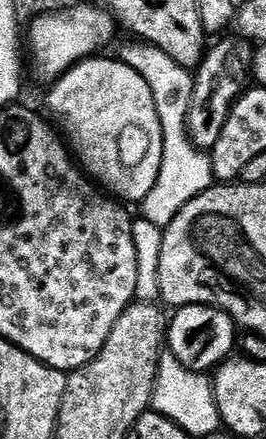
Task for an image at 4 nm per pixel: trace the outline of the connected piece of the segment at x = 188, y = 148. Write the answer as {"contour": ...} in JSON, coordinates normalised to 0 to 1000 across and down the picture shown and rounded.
{"contour":[[[504,98],[519,100],[474,100],[462,105],[451,137],[511,157],[553,182],[556,196],[586,223],[586,246],[602,260],[609,294],[617,296],[617,360],[602,383],[602,405],[586,410],[586,424],[571,428],[571,442],[556,442],[526,462],[526,476],[534,476],[538,497],[556,508],[583,510],[594,524],[620,524],[677,487],[677,478],[692,478],[692,469],[707,469],[707,460],[722,460],[722,451],[737,451],[767,433],[805,426],[812,417],[805,369],[763,339],[741,337],[726,319],[714,317],[714,244],[729,221],[733,185],[718,157],[677,150],[647,132],[632,132],[632,123],[617,123],[617,114],[602,114],[583,100]]]}

